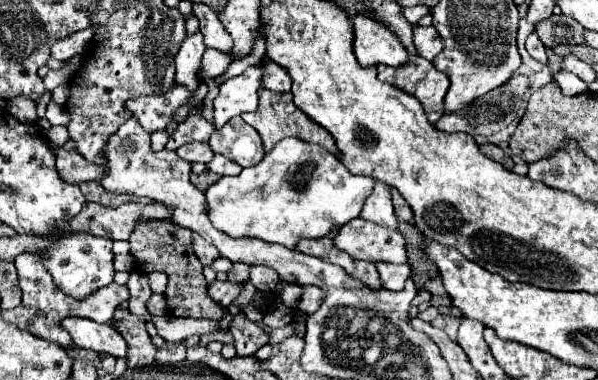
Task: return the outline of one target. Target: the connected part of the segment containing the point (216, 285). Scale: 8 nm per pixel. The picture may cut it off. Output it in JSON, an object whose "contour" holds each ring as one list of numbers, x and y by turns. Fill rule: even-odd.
{"contour":[[214,281,210,287,208,287,208,295,222,303,224,307,228,307,244,289,244,283,232,283,232,281]]}

